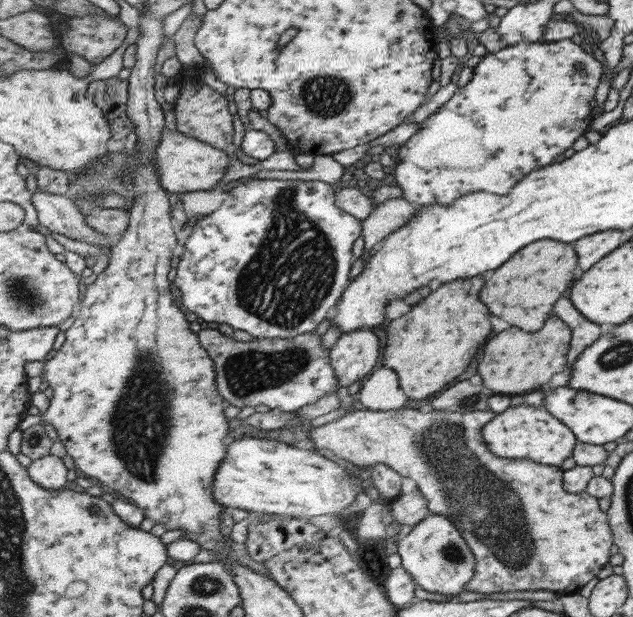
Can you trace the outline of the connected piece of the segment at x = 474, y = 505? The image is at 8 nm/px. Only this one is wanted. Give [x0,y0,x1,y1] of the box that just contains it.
[308,408,612,594]

